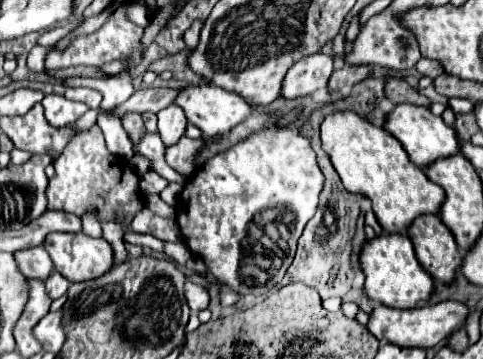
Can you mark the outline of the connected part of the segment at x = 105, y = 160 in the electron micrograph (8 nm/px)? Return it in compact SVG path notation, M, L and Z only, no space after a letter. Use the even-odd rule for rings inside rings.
M92 126L86 134L68 142L64 152L54 160L56 176L50 178L46 188L48 210L66 210L78 216L92 212L100 222L120 222L130 230L132 218L144 208L144 194L140 190L140 178L132 164L108 152L104 134L98 126Z

